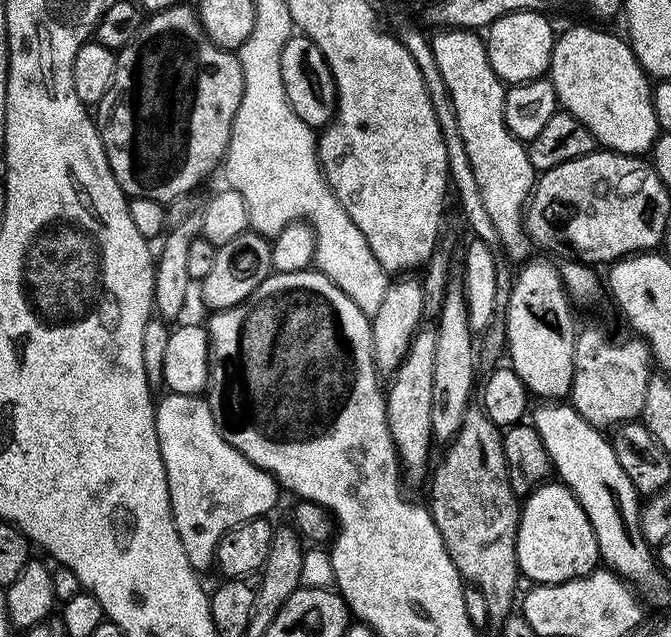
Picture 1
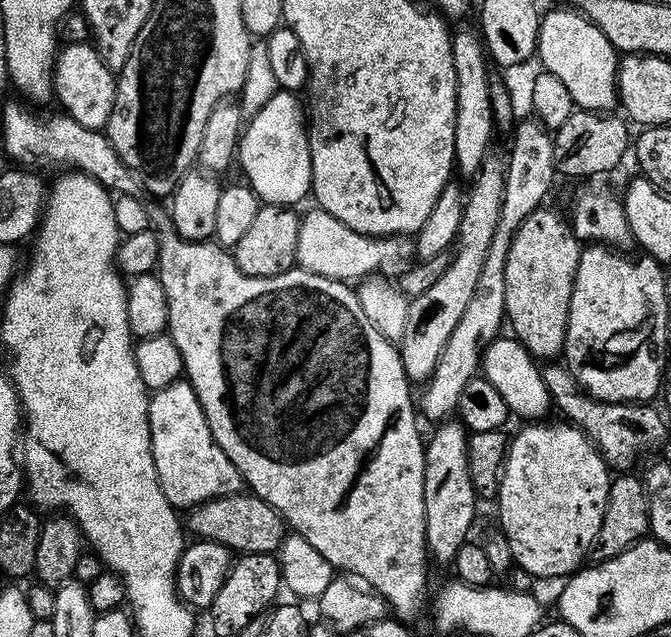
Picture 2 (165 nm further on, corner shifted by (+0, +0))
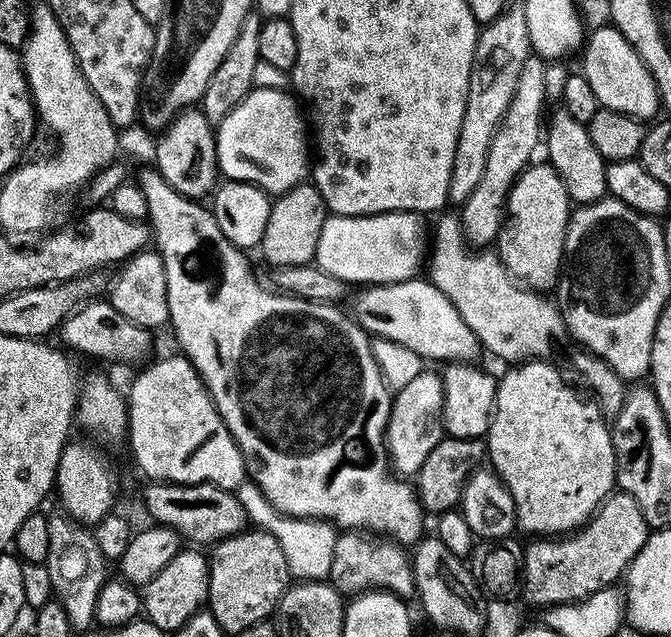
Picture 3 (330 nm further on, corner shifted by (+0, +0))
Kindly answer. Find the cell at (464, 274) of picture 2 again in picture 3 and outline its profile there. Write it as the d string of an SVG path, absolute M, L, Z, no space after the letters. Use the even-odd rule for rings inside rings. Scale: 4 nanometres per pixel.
M529 54L526 62L522 62L522 71L518 73L518 87L514 89L514 98L510 98L510 106L506 106L506 114L494 134L494 142L490 142L490 154L486 154L486 171L478 181L474 194L470 194L468 201L462 205L461 223L464 226L464 237L469 245L488 246L500 235L500 225L504 223L504 208L508 205L508 195L514 182L524 173L524 169L533 163L536 147L542 144L542 129L546 124L546 73L547 63L535 54Z

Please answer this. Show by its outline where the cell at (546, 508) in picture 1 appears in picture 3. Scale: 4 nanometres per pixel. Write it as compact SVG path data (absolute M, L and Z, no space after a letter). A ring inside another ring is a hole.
M526 360L519 366L512 366L508 373L499 377L496 385L496 407L492 414L492 425L488 427L486 437L486 456L490 461L501 482L510 490L514 498L516 507L516 526L522 533L529 532L532 538L555 538L565 534L571 534L577 528L584 527L588 519L600 509L601 504L612 495L616 488L616 459L614 458L614 446L612 445L612 434L609 421L600 410L600 405L596 403L591 395L585 394L579 387L564 381L564 376L559 372L561 369L555 363L547 360Z

